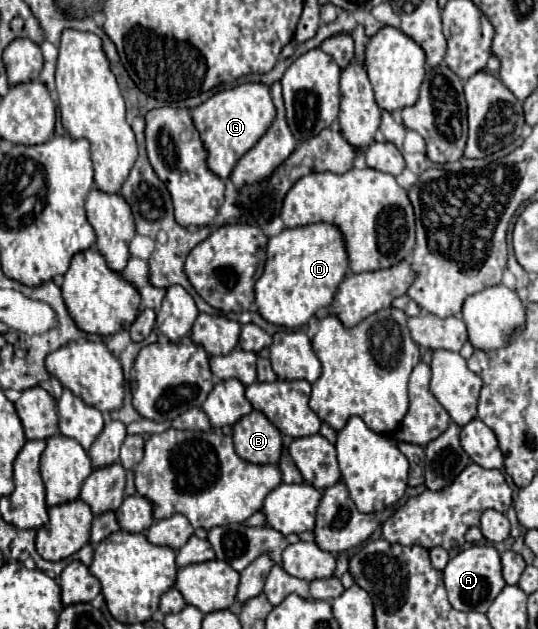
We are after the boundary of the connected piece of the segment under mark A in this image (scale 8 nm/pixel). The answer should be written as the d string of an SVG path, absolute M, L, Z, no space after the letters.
M493 546L465 548L455 558L449 560L447 568L443 570L443 578L451 606L461 612L487 612L491 602L499 596L499 590L503 590L505 586L505 580L501 576L499 552Z

